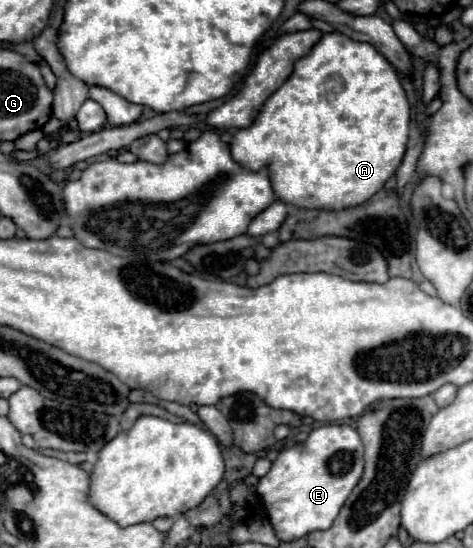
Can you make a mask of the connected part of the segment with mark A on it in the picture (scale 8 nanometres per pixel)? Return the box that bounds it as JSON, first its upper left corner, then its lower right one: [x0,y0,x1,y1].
[232,32,410,210]

